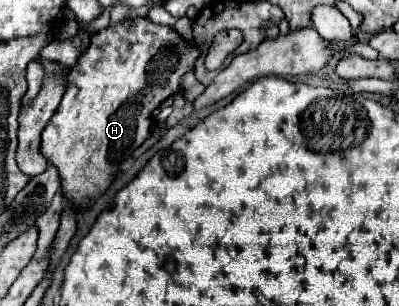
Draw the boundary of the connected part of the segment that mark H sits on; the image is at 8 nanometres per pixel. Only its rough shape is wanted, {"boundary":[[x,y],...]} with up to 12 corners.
{"boundary":[[141,16],[91,36],[43,130],[85,210],[199,46]]}

